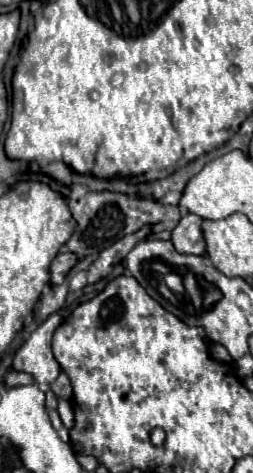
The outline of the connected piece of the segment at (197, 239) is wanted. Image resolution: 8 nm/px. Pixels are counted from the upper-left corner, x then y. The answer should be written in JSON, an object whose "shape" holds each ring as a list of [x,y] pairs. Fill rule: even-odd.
{"shape":[[[186,213],[178,225],[172,229],[172,243],[180,253],[188,255],[204,255],[206,243],[202,235],[202,221],[198,215]]]}

